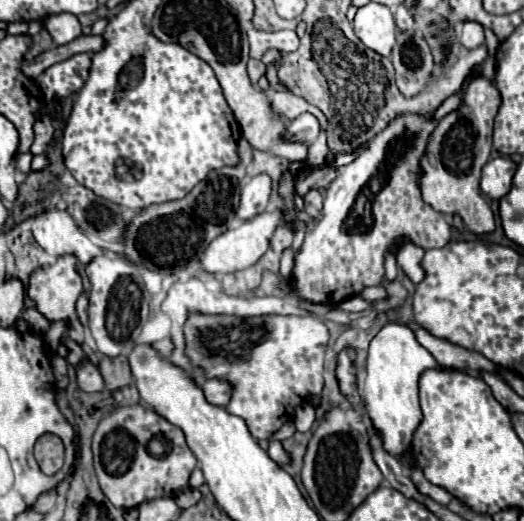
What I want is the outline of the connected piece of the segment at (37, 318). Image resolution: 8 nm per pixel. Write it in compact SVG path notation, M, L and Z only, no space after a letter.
M26 309L22 313L22 319L30 325L32 333L38 333L38 335L44 335L48 329L50 329L50 323L36 311L36 309Z

